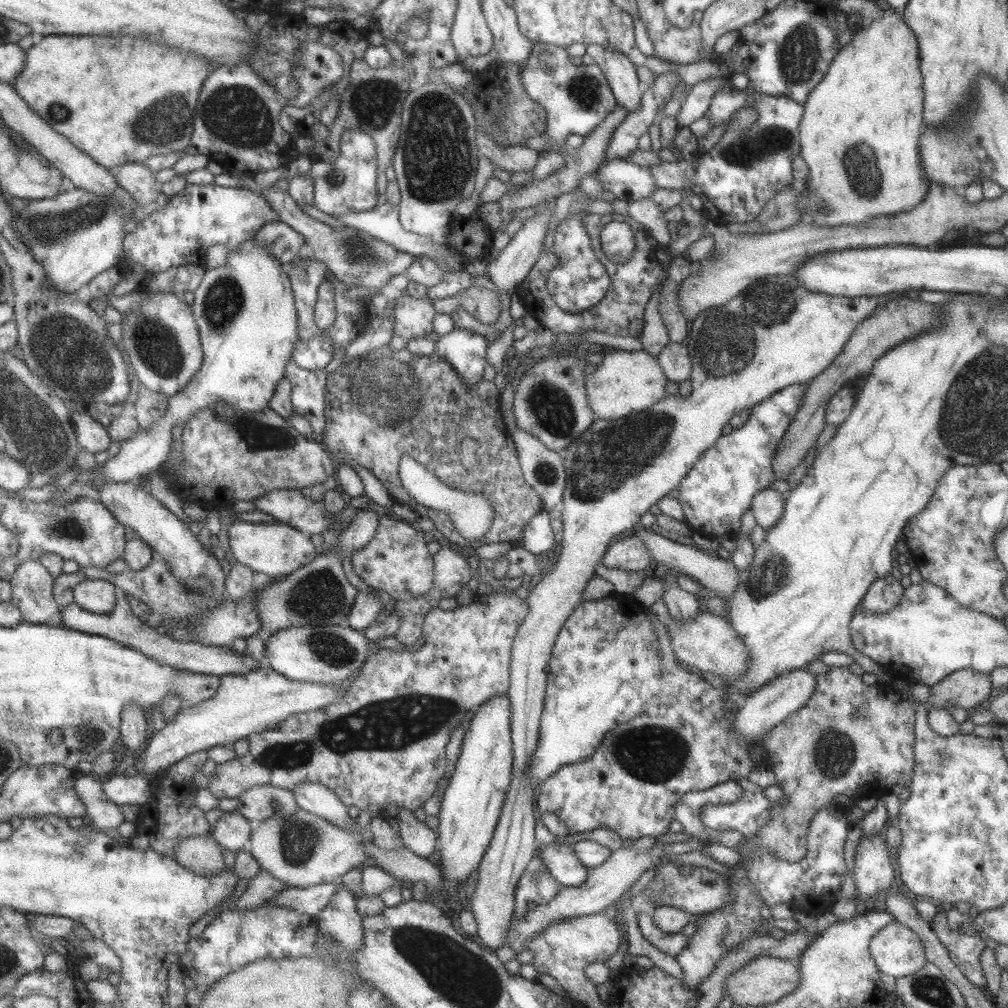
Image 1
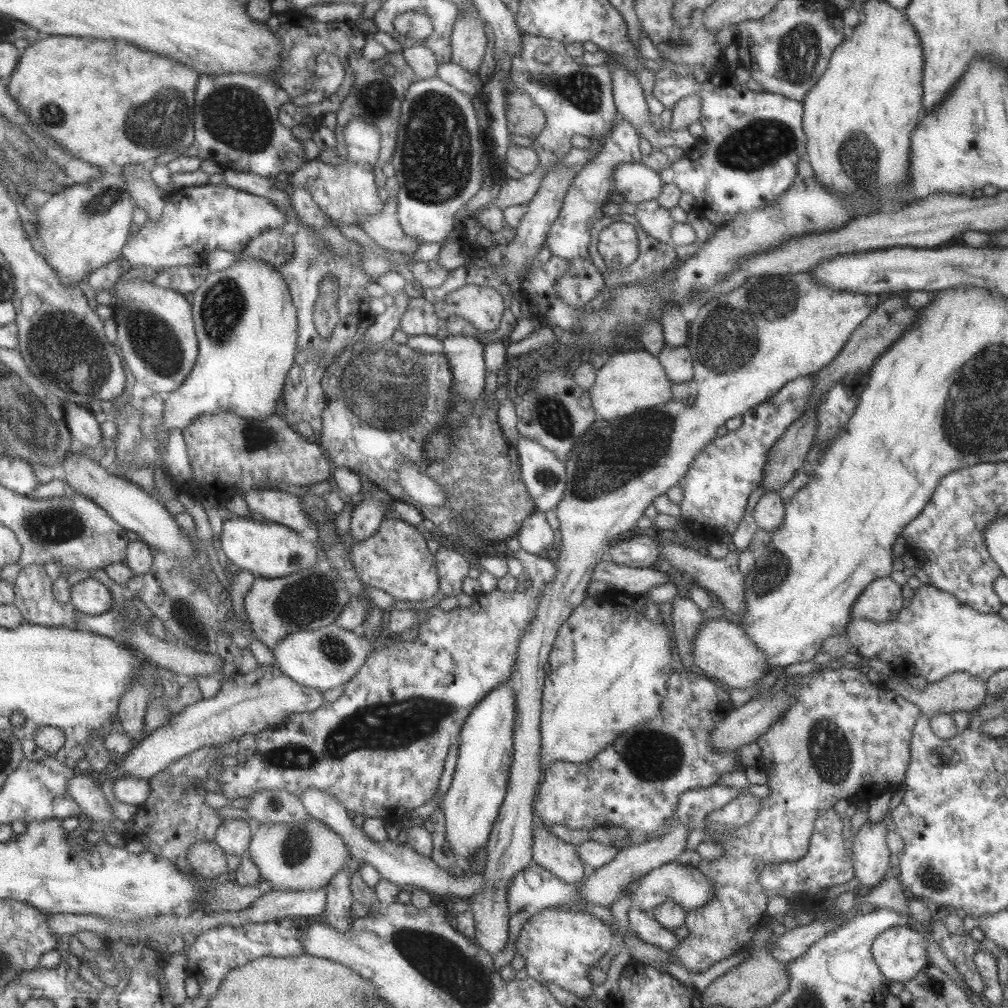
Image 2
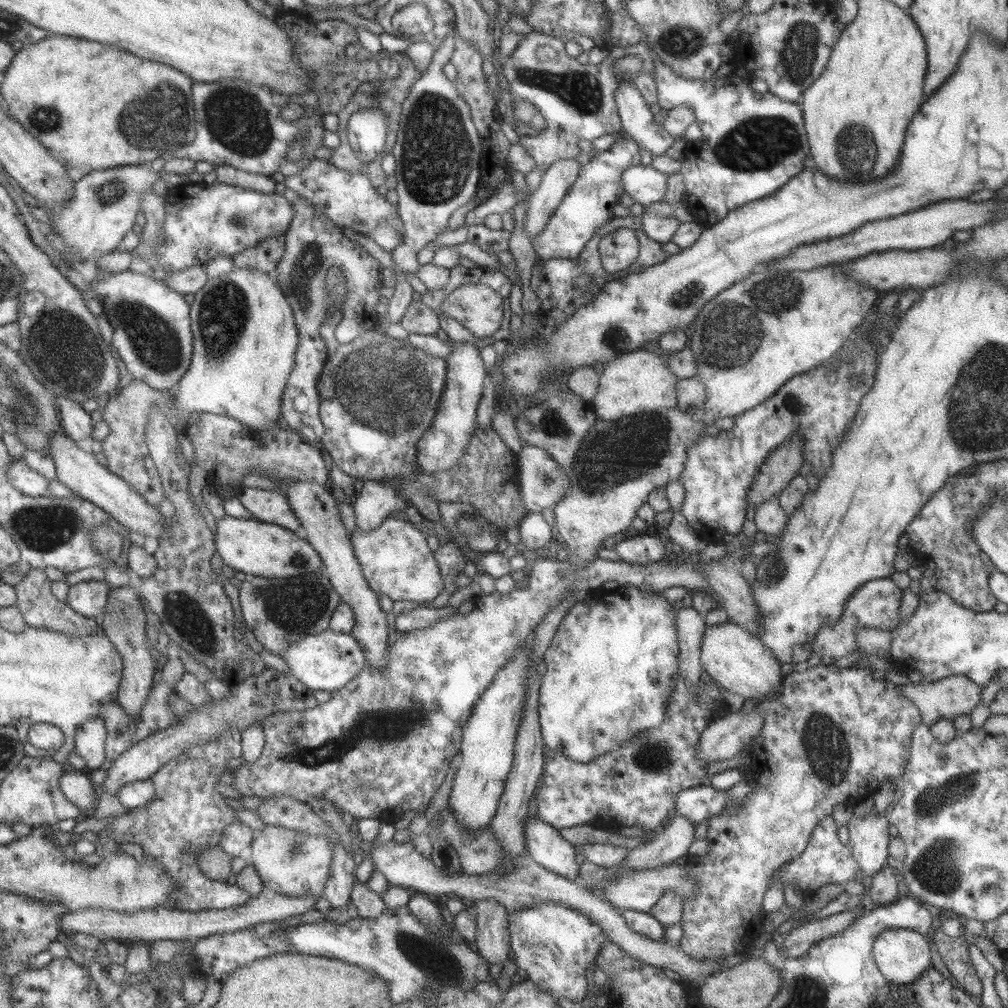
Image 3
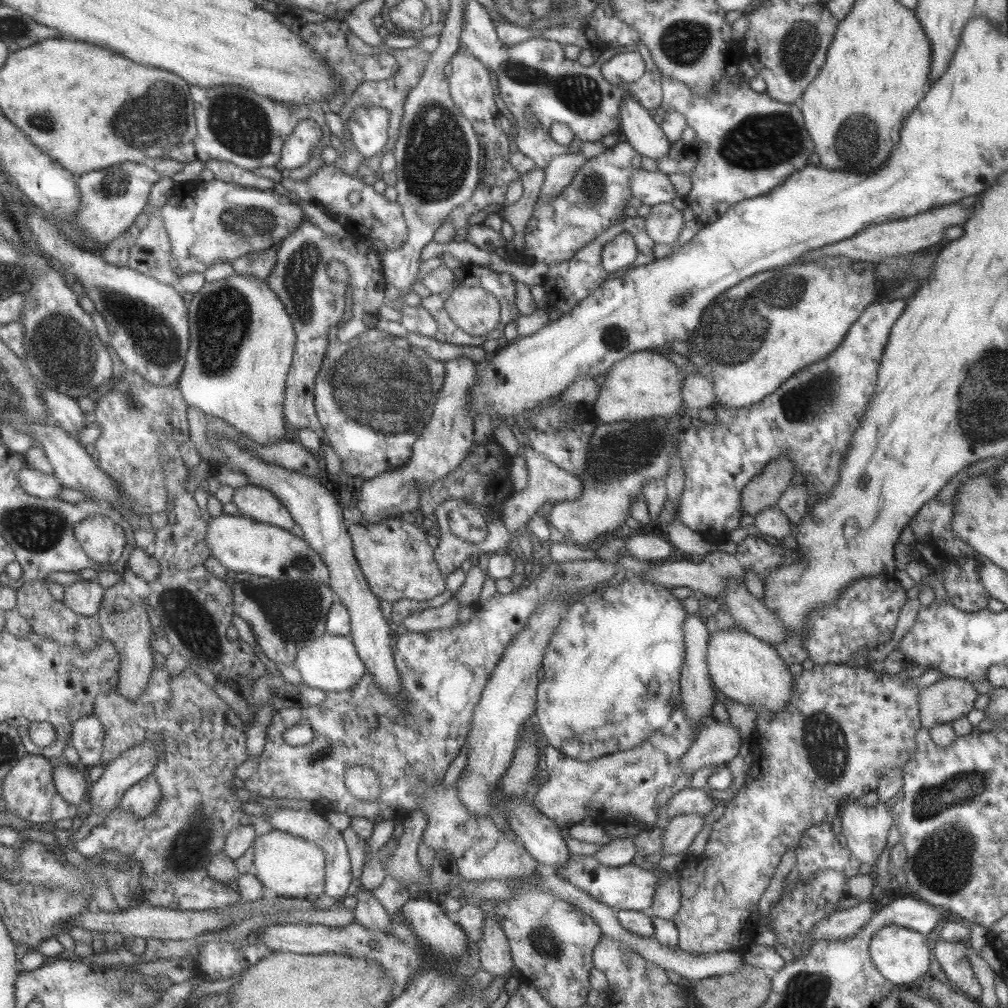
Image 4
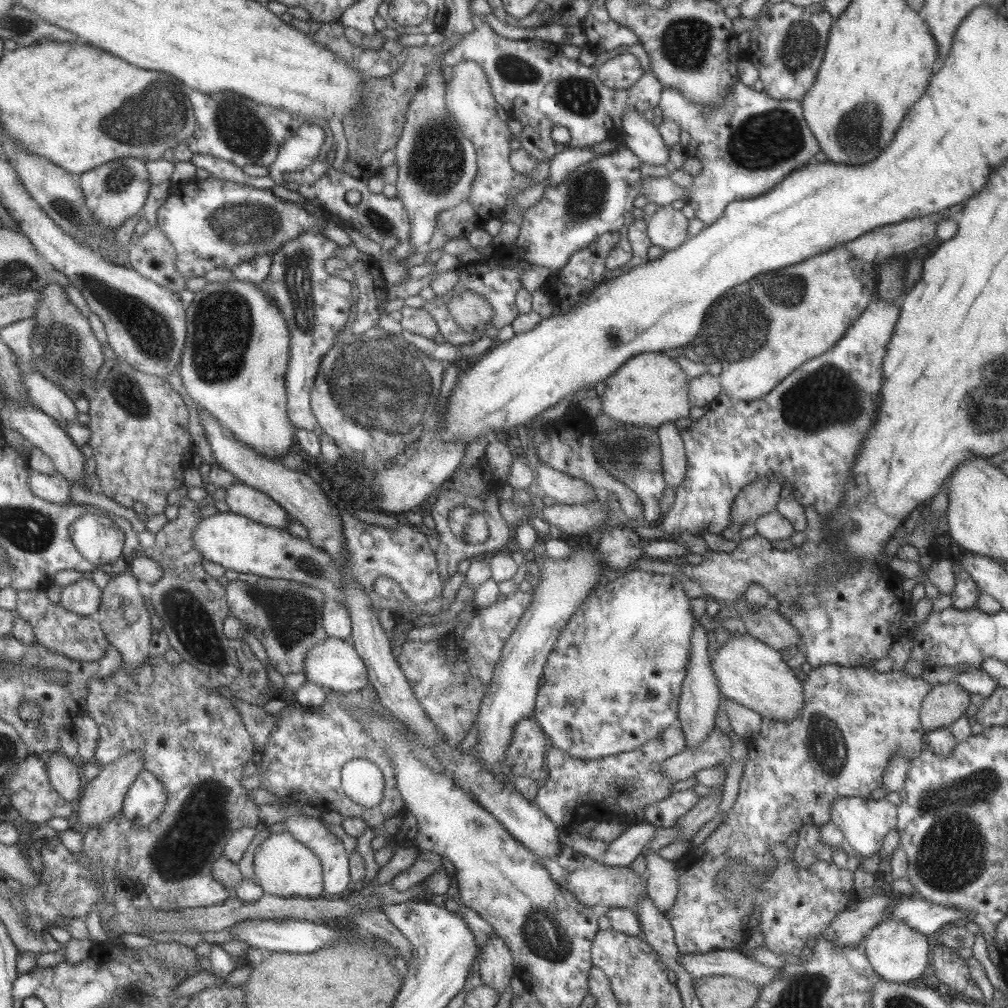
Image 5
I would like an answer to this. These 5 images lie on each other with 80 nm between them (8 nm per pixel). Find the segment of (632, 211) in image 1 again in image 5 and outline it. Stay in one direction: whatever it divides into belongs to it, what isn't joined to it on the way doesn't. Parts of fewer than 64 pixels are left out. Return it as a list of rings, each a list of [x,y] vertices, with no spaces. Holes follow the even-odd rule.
[[[661,205],[651,216],[646,217],[646,235],[651,245],[658,246],[665,251],[681,246],[688,236],[688,222],[680,210],[675,210],[671,205]]]

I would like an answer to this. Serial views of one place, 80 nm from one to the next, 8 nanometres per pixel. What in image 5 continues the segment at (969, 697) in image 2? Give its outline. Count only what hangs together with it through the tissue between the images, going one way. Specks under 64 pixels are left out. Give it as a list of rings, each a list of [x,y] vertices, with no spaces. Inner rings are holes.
[[[956,681],[948,684],[937,683],[923,697],[918,717],[925,732],[936,728],[949,727],[950,724],[963,716],[969,706],[969,695]]]

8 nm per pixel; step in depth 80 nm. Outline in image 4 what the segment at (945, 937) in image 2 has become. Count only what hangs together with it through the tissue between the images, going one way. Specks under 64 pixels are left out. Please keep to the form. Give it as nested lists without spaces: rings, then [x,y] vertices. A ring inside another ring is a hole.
[[[940,938],[933,946],[933,956],[941,970],[959,992],[973,1000],[981,997],[981,986],[968,962],[963,942],[945,942]]]

